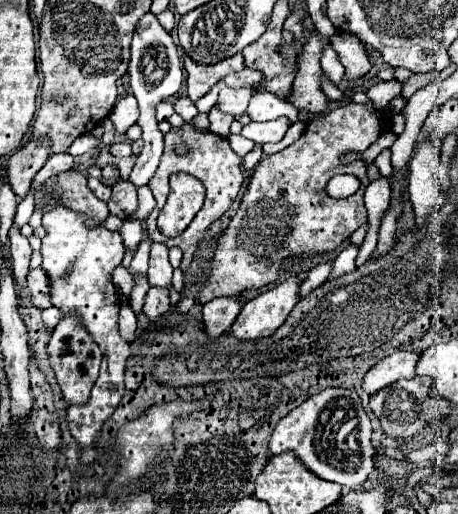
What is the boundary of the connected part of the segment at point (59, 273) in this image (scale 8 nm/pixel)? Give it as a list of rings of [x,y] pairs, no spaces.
[[[54,200],[42,202],[38,206],[44,212],[44,228],[48,234],[42,238],[42,268],[50,278],[50,302],[60,308],[62,316],[76,314],[94,342],[102,350],[102,372],[92,388],[92,398],[82,410],[78,410],[80,426],[102,430],[102,424],[118,408],[124,394],[124,370],[130,356],[130,344],[118,334],[118,310],[120,298],[116,296],[116,286],[112,284],[112,272],[124,260],[124,244],[120,232],[108,232],[106,228],[86,228],[84,218],[70,208],[56,204]]]

